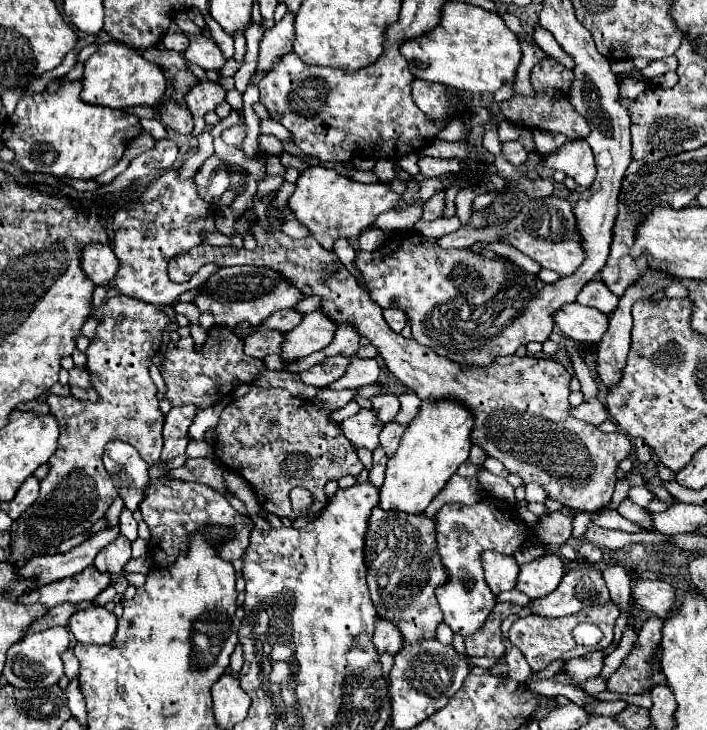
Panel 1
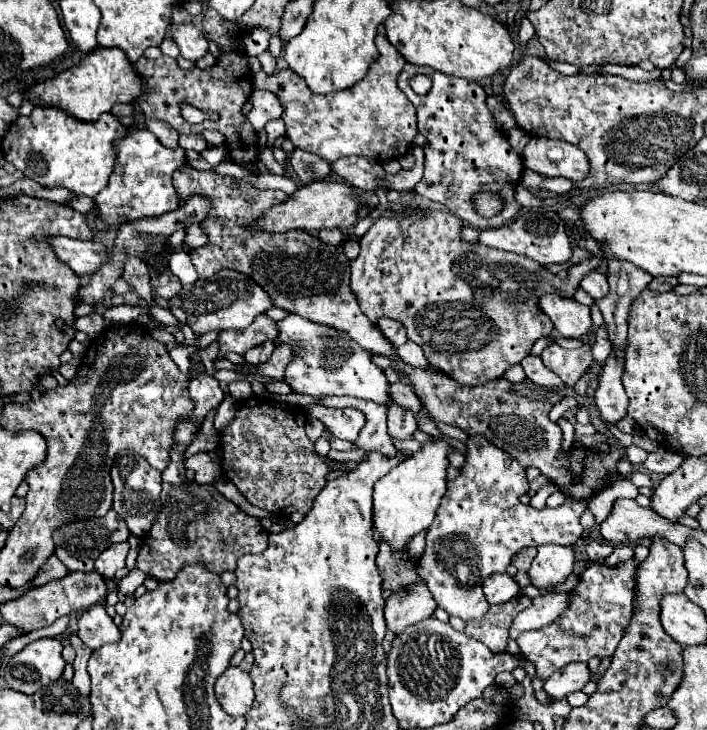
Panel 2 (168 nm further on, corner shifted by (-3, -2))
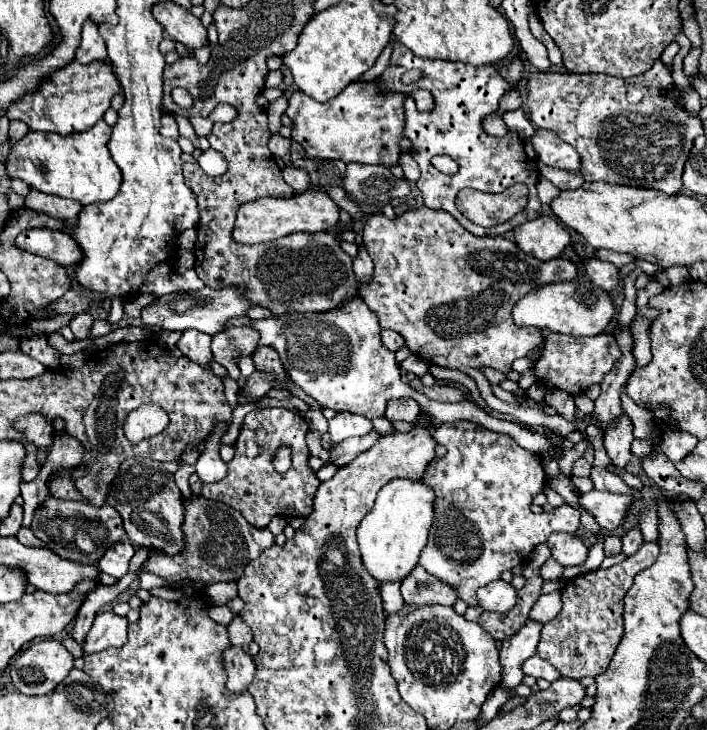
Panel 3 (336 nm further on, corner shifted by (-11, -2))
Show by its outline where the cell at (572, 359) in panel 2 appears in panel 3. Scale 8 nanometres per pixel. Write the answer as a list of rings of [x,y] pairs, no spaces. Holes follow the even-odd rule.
[[[603,332],[595,338],[573,338],[567,334],[547,334],[543,342],[541,356],[533,364],[533,372],[537,382],[545,388],[557,388],[571,396],[583,394],[589,386],[599,384],[603,376],[613,368],[619,358],[619,344],[615,344],[615,336],[611,332]]]

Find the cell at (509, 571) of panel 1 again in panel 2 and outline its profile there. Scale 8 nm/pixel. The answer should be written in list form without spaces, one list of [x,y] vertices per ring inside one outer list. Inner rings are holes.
[[[493,574],[483,582],[483,592],[489,604],[503,604],[519,594],[519,584],[509,574]]]

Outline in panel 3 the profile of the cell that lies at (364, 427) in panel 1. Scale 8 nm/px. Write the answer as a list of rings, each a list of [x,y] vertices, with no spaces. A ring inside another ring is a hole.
[[[339,412],[335,418],[329,420],[329,436],[335,444],[351,436],[365,436],[371,430],[373,430],[371,420],[363,416],[355,416],[351,412]]]

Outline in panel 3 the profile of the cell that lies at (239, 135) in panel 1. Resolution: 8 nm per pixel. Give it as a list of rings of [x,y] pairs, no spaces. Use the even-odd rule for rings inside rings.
[[[191,116],[189,122],[191,122],[191,126],[193,126],[193,130],[195,130],[197,136],[207,136],[209,130],[211,130],[209,118],[197,118],[197,116]]]

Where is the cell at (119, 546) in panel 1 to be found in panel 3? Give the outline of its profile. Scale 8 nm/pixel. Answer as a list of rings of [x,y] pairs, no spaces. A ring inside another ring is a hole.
[[[117,542],[103,554],[103,558],[97,562],[97,566],[101,568],[101,572],[115,576],[119,580],[121,576],[127,574],[127,566],[129,566],[129,560],[133,554],[135,554],[135,548],[129,542]]]

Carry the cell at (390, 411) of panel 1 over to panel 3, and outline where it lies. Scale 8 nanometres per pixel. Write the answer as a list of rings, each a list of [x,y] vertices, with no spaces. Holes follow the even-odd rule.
[[[373,430],[367,436],[361,438],[353,438],[353,440],[343,440],[339,444],[335,444],[329,450],[329,462],[333,462],[335,466],[345,466],[351,460],[355,460],[361,452],[365,452],[367,448],[371,448],[371,444],[375,444],[379,440],[379,432]]]

